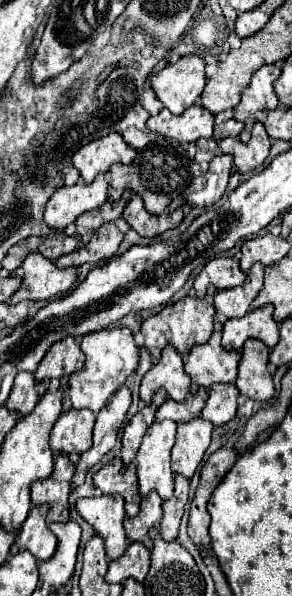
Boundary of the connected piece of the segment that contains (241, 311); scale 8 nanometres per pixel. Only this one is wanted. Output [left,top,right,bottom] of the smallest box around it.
[214,263,264,317]

